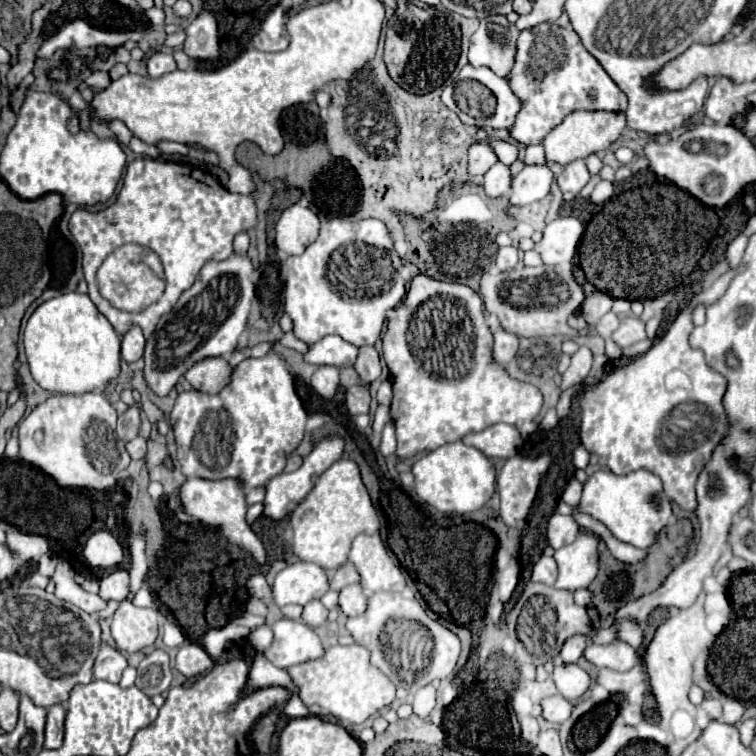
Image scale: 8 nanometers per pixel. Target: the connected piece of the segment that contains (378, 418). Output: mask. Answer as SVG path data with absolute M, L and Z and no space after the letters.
M378 406L378 410L376 410L376 416L374 416L374 424L372 424L372 428L374 428L374 436L372 436L372 448L376 450L378 448L378 444L380 444L380 434L382 434L382 428L384 428L384 424L386 422L390 422L390 406Z

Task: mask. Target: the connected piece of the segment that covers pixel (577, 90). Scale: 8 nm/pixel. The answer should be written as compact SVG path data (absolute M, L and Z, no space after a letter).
M538 24L522 30L518 38L516 64L510 72L510 88L522 100L522 112L514 124L512 140L520 144L540 142L574 110L626 110L628 98L582 46L578 34L554 24Z

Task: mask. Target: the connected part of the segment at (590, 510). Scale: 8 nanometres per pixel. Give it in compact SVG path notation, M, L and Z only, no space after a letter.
M608 470L594 472L584 484L580 510L604 522L618 540L636 548L648 548L654 544L656 536L672 516L672 506L662 490L662 482L658 476L646 470L638 470L626 476L616 476Z

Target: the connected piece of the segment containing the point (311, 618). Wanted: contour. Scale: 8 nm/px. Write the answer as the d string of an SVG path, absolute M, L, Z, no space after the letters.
M318 600L310 602L306 608L304 608L304 622L310 624L312 628L320 628L326 624L326 616L328 616L328 610L318 604Z

